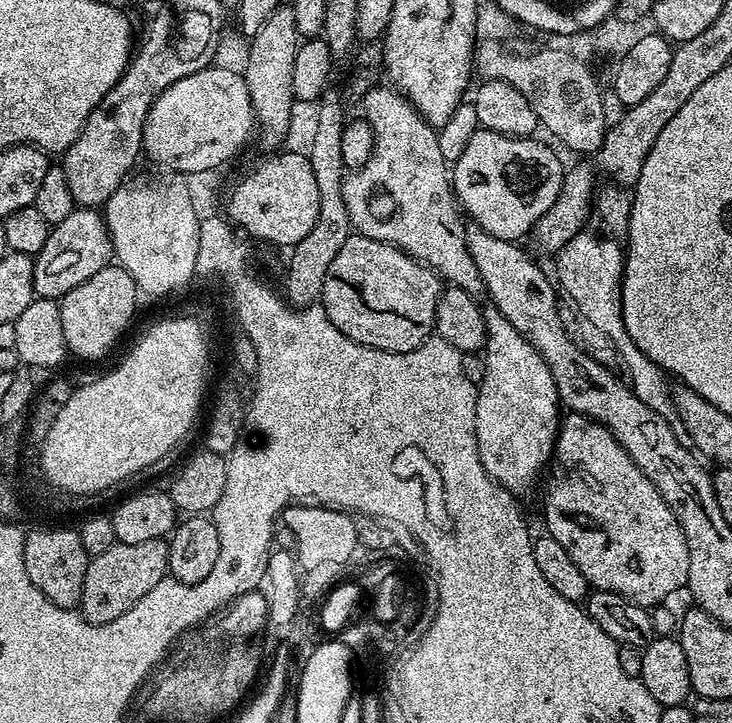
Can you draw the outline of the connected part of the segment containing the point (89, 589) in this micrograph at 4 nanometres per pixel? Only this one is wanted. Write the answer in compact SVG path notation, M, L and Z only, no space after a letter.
M167 539L151 540L150 542L134 542L133 544L121 544L117 542L105 550L103 554L91 557L86 570L86 582L82 582L82 598L78 605L79 611L85 620L91 624L105 624L114 622L114 618L122 618L142 594L154 590L158 582L162 582L168 576L168 542Z

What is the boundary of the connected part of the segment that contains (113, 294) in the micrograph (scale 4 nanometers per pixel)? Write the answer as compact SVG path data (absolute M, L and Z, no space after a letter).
M121 266L98 270L94 278L86 278L82 286L74 286L58 303L62 310L62 330L66 334L68 351L73 357L100 360L120 340L136 312L138 289L134 278Z

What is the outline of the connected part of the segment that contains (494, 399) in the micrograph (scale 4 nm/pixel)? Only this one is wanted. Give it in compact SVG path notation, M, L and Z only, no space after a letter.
M491 306L485 307L483 314L485 338L482 355L484 358L484 373L482 374L482 382L476 389L476 441L478 442L478 458L491 480L502 485L507 492L521 494L520 492L526 491L535 482L536 475L544 468L544 463L547 460L549 463L553 459L556 447L556 434L560 431L560 421L562 419L560 395L554 386L554 374L550 374L550 366L546 366L546 362L542 362L542 354L538 354L538 350L534 350L534 346L530 346L530 342L526 342L526 338L522 338L522 334L518 334L518 330L514 330L514 326L510 326L510 322L506 322L506 318L496 308Z

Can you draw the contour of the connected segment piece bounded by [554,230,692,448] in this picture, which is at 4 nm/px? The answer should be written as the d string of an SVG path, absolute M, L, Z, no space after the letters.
M583 230L570 238L555 253L557 276L555 279L558 281L559 291L563 295L565 292L576 303L576 308L584 315L585 322L594 331L600 332L596 334L608 341L618 360L620 356L625 370L628 371L626 380L633 394L642 402L646 402L646 406L650 406L650 410L662 414L662 418L666 418L666 422L670 422L670 430L674 430L674 438L678 438L682 442L682 446L692 448L690 434L686 434L686 426L682 426L682 418L678 418L678 410L674 410L670 386L664 382L666 373L654 362L650 362L650 358L646 358L646 354L642 354L642 350L638 350L638 346L634 346L630 334L626 334L626 326L622 318L622 302L620 301L625 249L607 235L599 235L595 236L590 230Z

